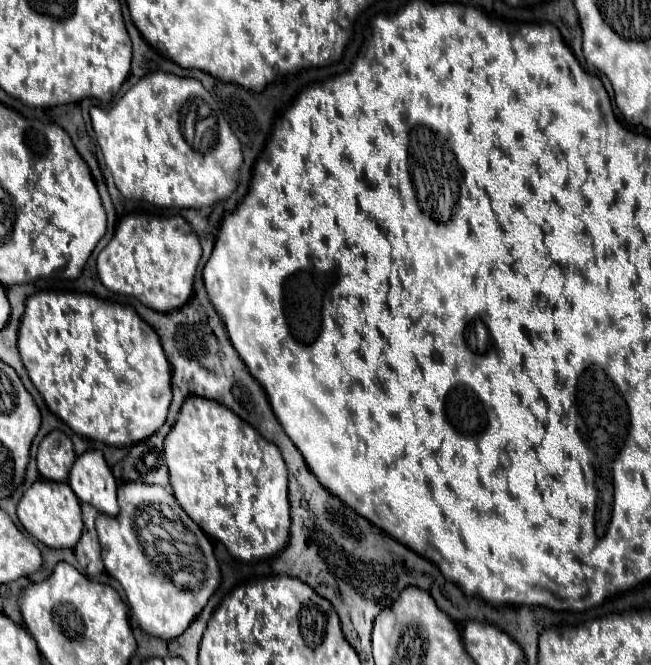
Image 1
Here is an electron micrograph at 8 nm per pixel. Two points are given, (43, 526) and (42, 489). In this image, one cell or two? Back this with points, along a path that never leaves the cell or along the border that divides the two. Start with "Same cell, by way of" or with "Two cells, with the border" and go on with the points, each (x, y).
Same cell, by way of (35, 497)

